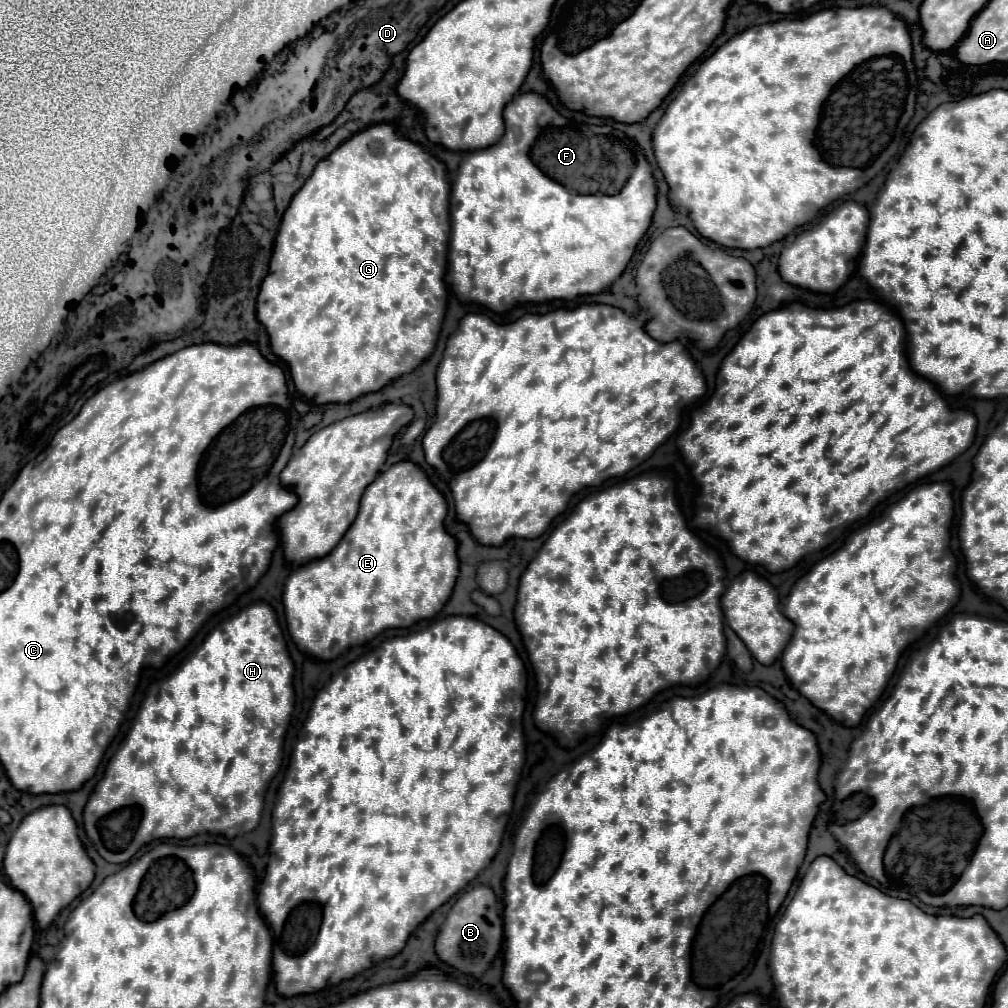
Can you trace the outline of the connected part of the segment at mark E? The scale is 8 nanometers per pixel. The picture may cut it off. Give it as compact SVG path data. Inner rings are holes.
M411 461L391 465L363 493L359 515L343 535L333 553L297 567L283 591L287 629L295 645L321 661L331 661L343 651L365 645L381 631L411 627L425 617L433 617L447 603L459 575L457 543L445 531L443 519L447 503L429 483L427 475Z

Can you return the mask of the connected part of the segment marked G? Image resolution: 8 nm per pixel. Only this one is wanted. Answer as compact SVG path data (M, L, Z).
M387 123L373 125L357 133L343 145L339 145L327 159L319 161L313 175L295 193L281 219L281 227L273 245L269 273L265 275L257 295L257 319L267 329L271 351L289 365L295 389L303 399L309 399L315 405L351 403L361 395L381 391L389 381L405 373L411 373L415 367L423 363L423 359L427 359L433 353L439 335L439 325L443 323L447 305L445 301L447 289L443 281L445 277L443 261L447 261L447 243L449 243L447 239L449 239L449 185L445 181L445 167L439 161L435 163L435 159L429 153L425 153L419 145L399 137L391 125Z

